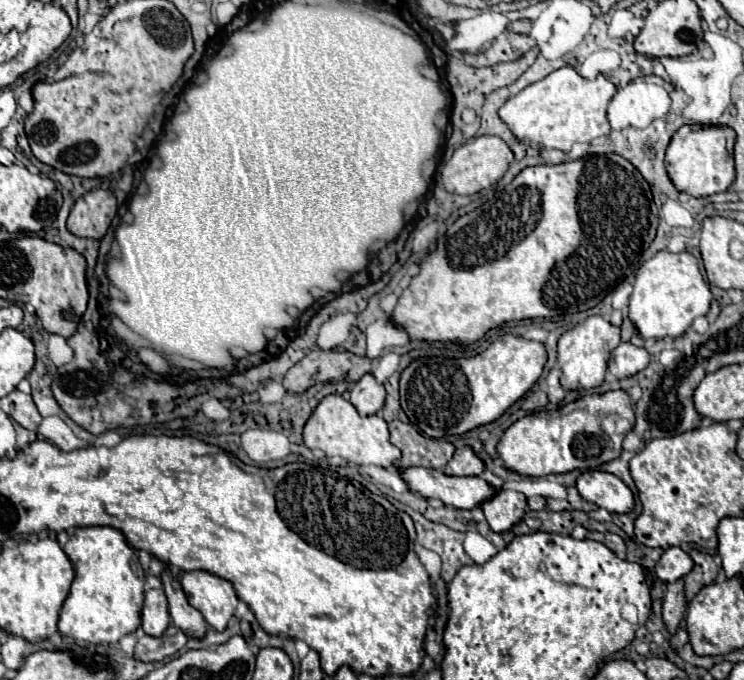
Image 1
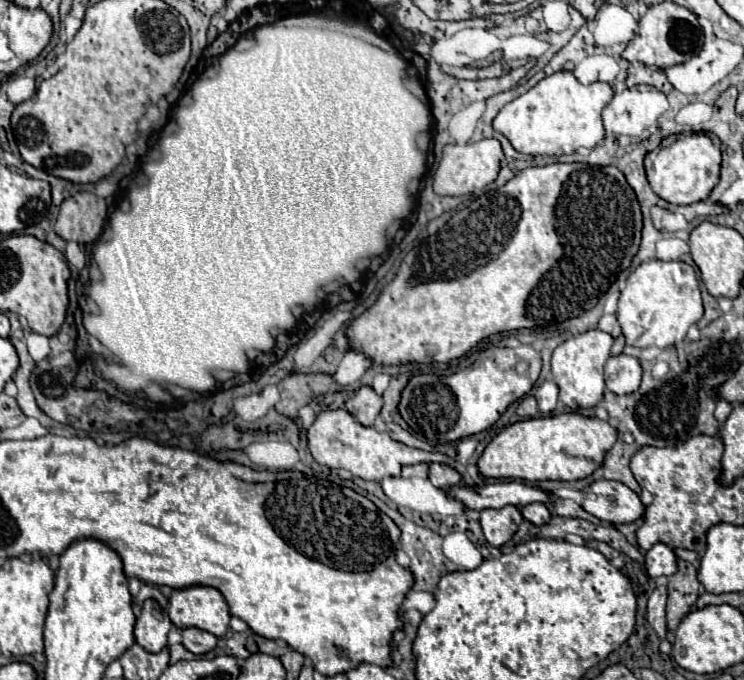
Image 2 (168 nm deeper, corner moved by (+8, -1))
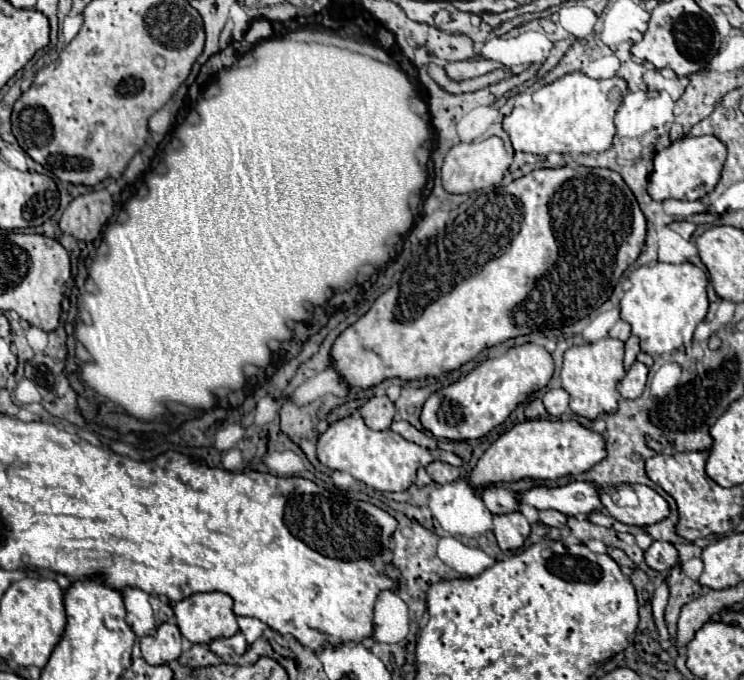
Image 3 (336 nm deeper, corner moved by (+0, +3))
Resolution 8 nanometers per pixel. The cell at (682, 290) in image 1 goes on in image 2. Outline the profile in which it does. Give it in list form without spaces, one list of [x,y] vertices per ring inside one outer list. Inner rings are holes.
[[[647,261],[629,277],[619,297],[617,319],[631,347],[671,347],[683,341],[687,329],[703,317],[699,283],[691,265],[683,261]]]

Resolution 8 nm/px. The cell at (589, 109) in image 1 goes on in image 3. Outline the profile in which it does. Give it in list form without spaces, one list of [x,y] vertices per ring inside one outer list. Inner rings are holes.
[[[567,73],[565,77],[543,85],[533,93],[533,105],[529,109],[515,107],[511,115],[503,119],[503,129],[509,133],[511,143],[517,151],[535,153],[535,155],[547,155],[551,151],[555,153],[593,153],[593,151],[607,151],[611,147],[613,135],[615,135],[615,111],[621,105],[623,97],[627,93],[627,83],[621,77],[611,79],[591,79],[585,73]]]

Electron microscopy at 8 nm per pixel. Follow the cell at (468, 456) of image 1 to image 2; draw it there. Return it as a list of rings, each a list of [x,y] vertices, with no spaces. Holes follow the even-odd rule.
[[[439,463],[429,465],[429,479],[435,487],[441,487],[441,489],[447,489],[447,487],[461,483],[461,477],[455,469],[451,469],[447,465],[439,465]]]

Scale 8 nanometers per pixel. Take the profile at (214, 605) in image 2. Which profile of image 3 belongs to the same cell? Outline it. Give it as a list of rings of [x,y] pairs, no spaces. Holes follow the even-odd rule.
[[[211,591],[211,593],[195,593],[189,599],[183,599],[183,601],[175,603],[173,611],[175,611],[175,617],[177,617],[177,627],[181,629],[183,637],[189,639],[191,643],[207,645],[213,639],[231,637],[239,631],[237,615],[233,613],[231,607],[233,607],[233,599],[229,595]]]

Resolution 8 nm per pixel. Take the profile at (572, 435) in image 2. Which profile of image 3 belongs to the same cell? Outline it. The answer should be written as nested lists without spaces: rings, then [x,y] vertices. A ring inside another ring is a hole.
[[[531,419],[517,423],[513,429],[503,433],[483,453],[475,469],[471,471],[471,485],[483,487],[501,481],[517,479],[559,479],[565,475],[579,475],[597,465],[607,457],[607,447],[601,433],[583,427],[575,419]]]

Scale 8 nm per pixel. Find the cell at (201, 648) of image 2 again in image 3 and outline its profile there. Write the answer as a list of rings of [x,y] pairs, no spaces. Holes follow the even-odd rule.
[[[237,631],[233,637],[221,637],[221,639],[215,639],[207,645],[215,655],[223,657],[223,655],[243,655],[245,649],[247,649],[247,641],[243,637],[241,631]]]

